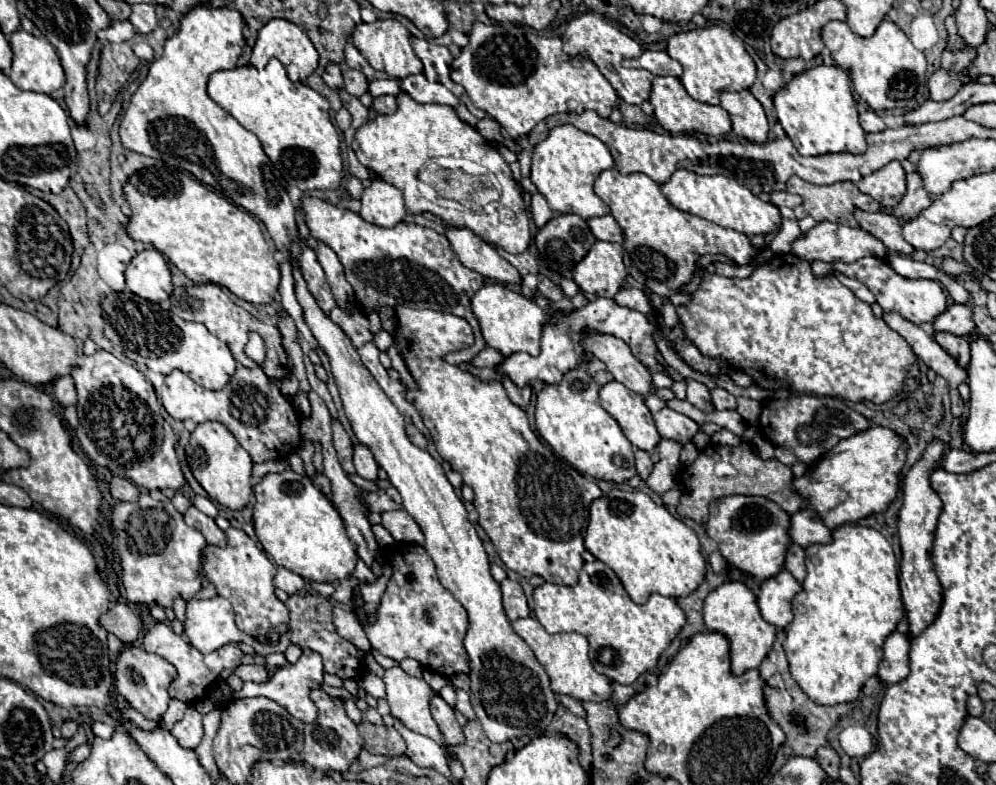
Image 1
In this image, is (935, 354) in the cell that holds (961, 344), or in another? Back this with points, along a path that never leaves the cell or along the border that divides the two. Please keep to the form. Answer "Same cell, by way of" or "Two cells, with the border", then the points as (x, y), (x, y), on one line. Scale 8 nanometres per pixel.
Two cells, with the border (934, 337), (935, 341), (950, 353), (950, 356), (953, 356), (963, 367), (968, 366)

